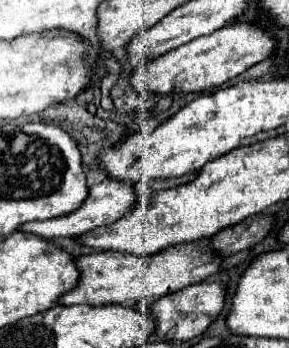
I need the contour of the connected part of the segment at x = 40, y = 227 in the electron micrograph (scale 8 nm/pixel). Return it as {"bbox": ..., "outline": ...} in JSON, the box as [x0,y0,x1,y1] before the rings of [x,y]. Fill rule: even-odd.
{"bbox":[22,177,138,239],"outline":[[[106,177],[102,183],[98,183],[90,189],[88,199],[84,201],[84,205],[78,211],[74,211],[70,215],[64,215],[64,217],[56,217],[52,221],[32,221],[32,225],[24,225],[22,231],[36,233],[36,235],[46,237],[46,239],[76,237],[76,235],[82,235],[82,233],[88,233],[92,229],[98,229],[98,227],[104,227],[104,225],[110,225],[110,223],[118,221],[120,217],[124,217],[136,205],[136,199],[138,197],[136,197],[134,185],[124,183],[124,181],[116,181],[112,177]]]}

